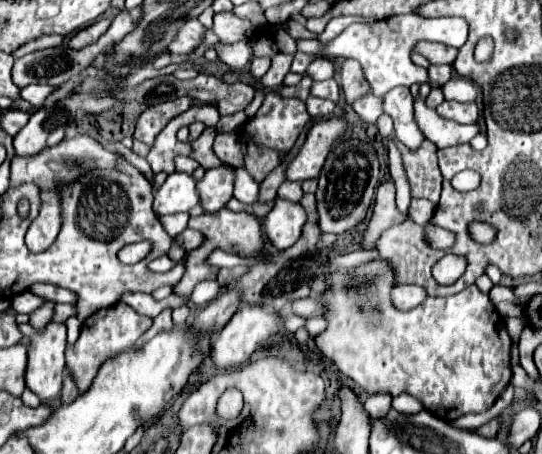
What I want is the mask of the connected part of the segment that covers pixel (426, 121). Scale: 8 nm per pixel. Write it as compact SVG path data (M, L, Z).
M424 83L420 85L420 95L414 99L416 122L426 139L430 139L436 147L452 147L460 143L468 143L474 135L478 135L478 125L462 125L441 117L435 109L425 105L426 95L431 88Z

